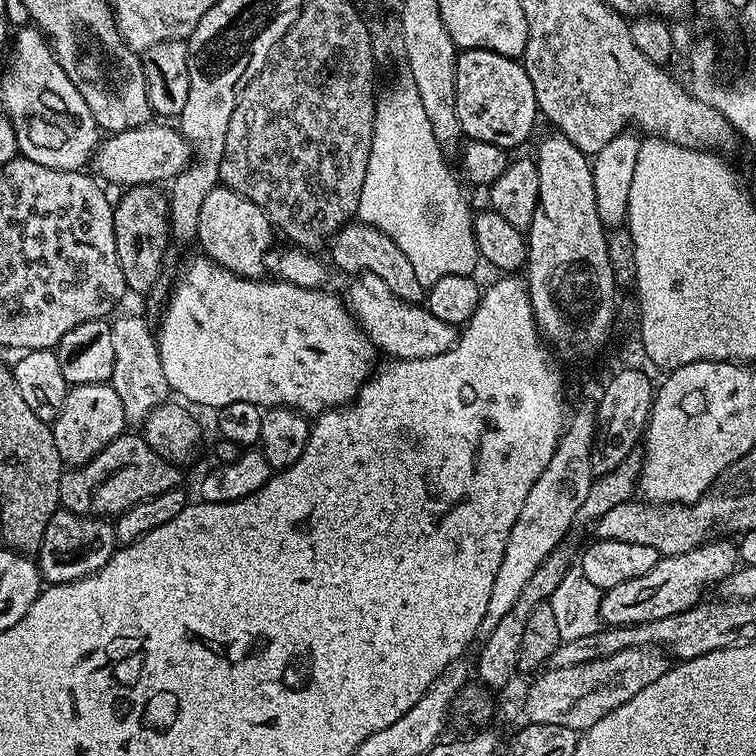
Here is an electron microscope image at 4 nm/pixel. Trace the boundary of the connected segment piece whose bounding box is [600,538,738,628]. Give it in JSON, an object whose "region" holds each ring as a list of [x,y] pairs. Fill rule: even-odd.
{"region":[[[709,539],[707,542],[690,550],[686,554],[661,556],[660,561],[642,578],[634,578],[630,582],[618,582],[618,586],[607,589],[600,598],[600,619],[605,625],[613,628],[627,628],[642,622],[654,622],[654,618],[670,618],[670,614],[678,614],[696,607],[705,599],[704,591],[713,584],[719,585],[738,567],[738,548],[728,540]]]}

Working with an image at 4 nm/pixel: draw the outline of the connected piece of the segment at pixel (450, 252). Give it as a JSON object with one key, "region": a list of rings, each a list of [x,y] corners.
{"region":[[[401,74],[385,92],[383,89],[376,101],[370,162],[366,162],[366,178],[362,182],[362,198],[358,198],[356,216],[359,223],[382,230],[386,238],[391,238],[402,249],[402,254],[406,254],[410,266],[414,266],[414,275],[425,290],[432,288],[438,278],[446,278],[446,274],[471,276],[477,271],[478,253],[472,229],[474,212],[468,209],[468,200],[460,189],[461,181],[455,171],[452,173],[448,169],[444,152],[438,138],[434,138],[430,118],[422,107],[422,98],[418,98],[418,86],[414,86],[414,78]]]}

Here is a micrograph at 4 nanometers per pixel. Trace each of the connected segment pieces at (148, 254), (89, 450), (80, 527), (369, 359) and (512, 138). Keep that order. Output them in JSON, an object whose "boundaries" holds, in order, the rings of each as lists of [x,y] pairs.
{"boundaries":[[[[138,184],[128,192],[112,209],[114,218],[114,246],[118,250],[118,266],[122,266],[122,278],[128,292],[146,294],[162,278],[160,267],[164,255],[170,249],[170,229],[168,226],[168,198],[159,187],[151,184]]],[[[111,383],[74,384],[68,389],[58,418],[51,421],[54,446],[58,446],[58,454],[65,465],[85,464],[106,450],[114,438],[125,435],[127,424],[126,410],[122,410],[118,390],[114,390]]],[[[57,510],[50,522],[46,522],[46,534],[38,553],[40,579],[48,584],[69,584],[92,576],[110,562],[117,547],[116,530],[111,519]]],[[[197,254],[192,261],[184,268],[184,273],[177,278],[176,284],[174,280],[174,287],[171,289],[170,295],[168,297],[167,305],[162,313],[162,319],[158,324],[158,343],[160,346],[160,357],[162,358],[162,374],[166,374],[166,382],[168,383],[169,389],[173,393],[176,392],[181,401],[187,402],[189,405],[197,406],[196,404],[201,404],[204,408],[212,408],[211,410],[219,410],[230,406],[230,402],[250,402],[251,404],[256,404],[262,410],[267,410],[270,408],[295,408],[297,412],[302,412],[305,414],[319,414],[329,408],[340,408],[341,406],[347,405],[349,402],[355,400],[356,393],[358,389],[368,380],[369,376],[373,375],[374,367],[372,368],[372,363],[376,360],[376,355],[378,356],[378,349],[375,344],[372,343],[372,339],[367,336],[367,334],[360,328],[360,325],[356,323],[356,317],[348,311],[348,305],[343,299],[340,300],[332,292],[324,292],[320,288],[303,288],[297,284],[290,284],[286,280],[279,278],[273,278],[273,280],[268,280],[269,278],[249,278],[246,276],[239,276],[234,274],[230,270],[226,270],[222,266],[218,266],[213,260],[209,260],[207,256],[203,254]]],[[[469,48],[456,57],[456,109],[460,131],[468,140],[490,142],[505,150],[513,150],[526,143],[538,121],[534,86],[530,86],[530,74],[526,74],[523,63],[511,56],[494,54],[481,48]]]]}

